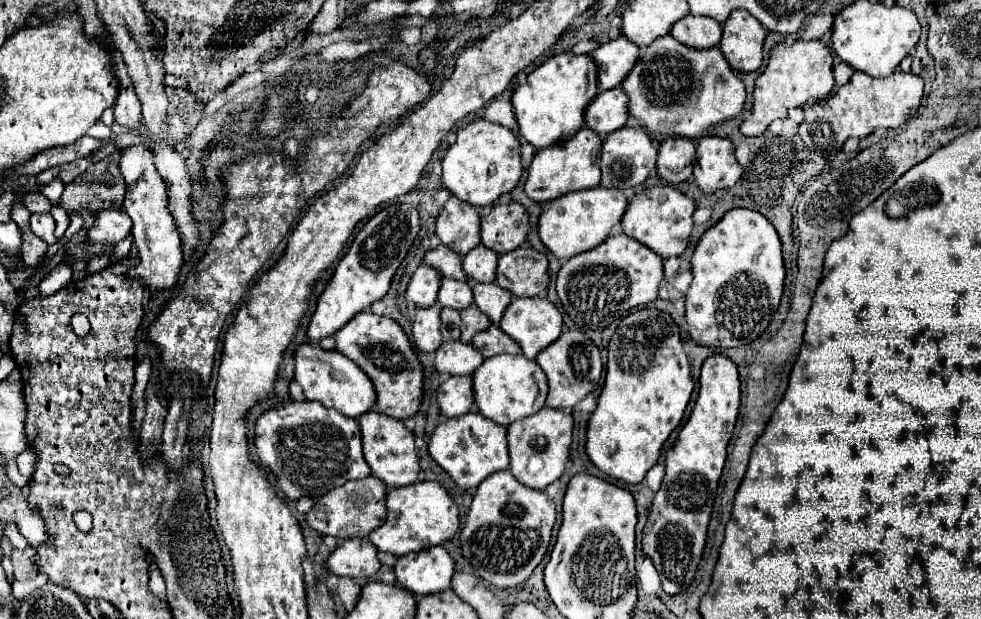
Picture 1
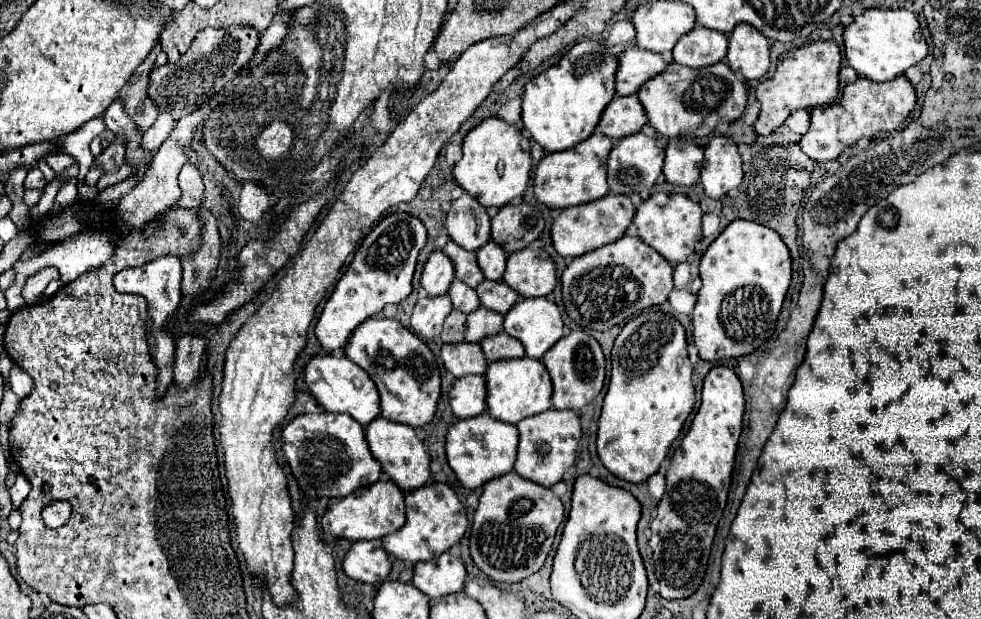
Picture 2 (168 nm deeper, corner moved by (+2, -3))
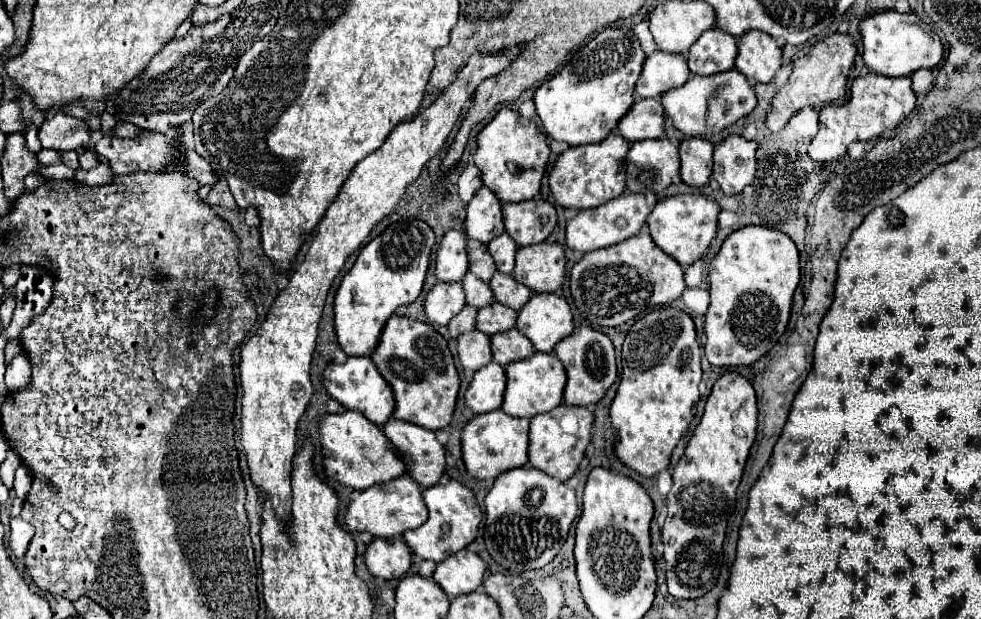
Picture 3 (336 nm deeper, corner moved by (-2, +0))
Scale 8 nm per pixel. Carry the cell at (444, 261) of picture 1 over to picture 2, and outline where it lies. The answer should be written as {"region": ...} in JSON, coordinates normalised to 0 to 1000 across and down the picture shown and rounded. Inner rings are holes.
{"region":[[[458,389],[454,399],[452,399],[452,409],[460,418],[462,431],[464,431],[464,451],[472,454],[474,460],[478,464],[486,464],[494,447],[484,422],[484,409],[478,409],[474,402],[470,402],[466,393]]]}

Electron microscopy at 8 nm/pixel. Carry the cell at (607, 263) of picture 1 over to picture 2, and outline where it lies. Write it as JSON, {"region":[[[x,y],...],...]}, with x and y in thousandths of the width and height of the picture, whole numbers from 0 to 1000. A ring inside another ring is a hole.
{"region":[[[635,380],[617,399],[586,415],[578,428],[572,444],[576,502],[594,535],[619,535],[625,525],[641,519],[660,496],[678,489],[686,467],[684,435],[686,431],[651,383]]]}

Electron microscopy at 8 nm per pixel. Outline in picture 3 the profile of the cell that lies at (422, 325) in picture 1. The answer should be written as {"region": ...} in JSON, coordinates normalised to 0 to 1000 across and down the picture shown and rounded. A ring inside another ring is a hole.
{"region":[[[445,456],[433,485],[433,507],[439,523],[456,527],[458,517],[474,494],[470,456]]]}

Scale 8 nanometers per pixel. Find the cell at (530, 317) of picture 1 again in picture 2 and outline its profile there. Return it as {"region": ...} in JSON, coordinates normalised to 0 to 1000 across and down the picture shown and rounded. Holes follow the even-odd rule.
{"region":[[[558,480],[531,483],[515,509],[513,532],[533,554],[537,577],[551,580],[574,544],[574,515],[570,496]]]}

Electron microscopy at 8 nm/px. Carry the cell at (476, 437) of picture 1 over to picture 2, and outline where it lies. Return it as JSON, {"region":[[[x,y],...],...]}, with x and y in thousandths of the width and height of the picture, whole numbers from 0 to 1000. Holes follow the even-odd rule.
{"region":[[[492,667],[486,674],[478,674],[478,677],[468,677],[456,693],[454,735],[468,780],[476,790],[486,790],[492,780],[523,758],[525,735],[527,735],[527,716],[529,716],[529,700],[525,687],[511,683],[498,674],[496,667]]]}

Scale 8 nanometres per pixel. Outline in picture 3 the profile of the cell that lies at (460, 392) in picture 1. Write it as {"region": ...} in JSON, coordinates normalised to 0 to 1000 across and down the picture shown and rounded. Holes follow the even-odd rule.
{"region":[[[498,585],[496,591],[488,595],[474,633],[474,653],[484,666],[501,666],[511,659],[513,633],[515,633],[515,595],[507,585]]]}

